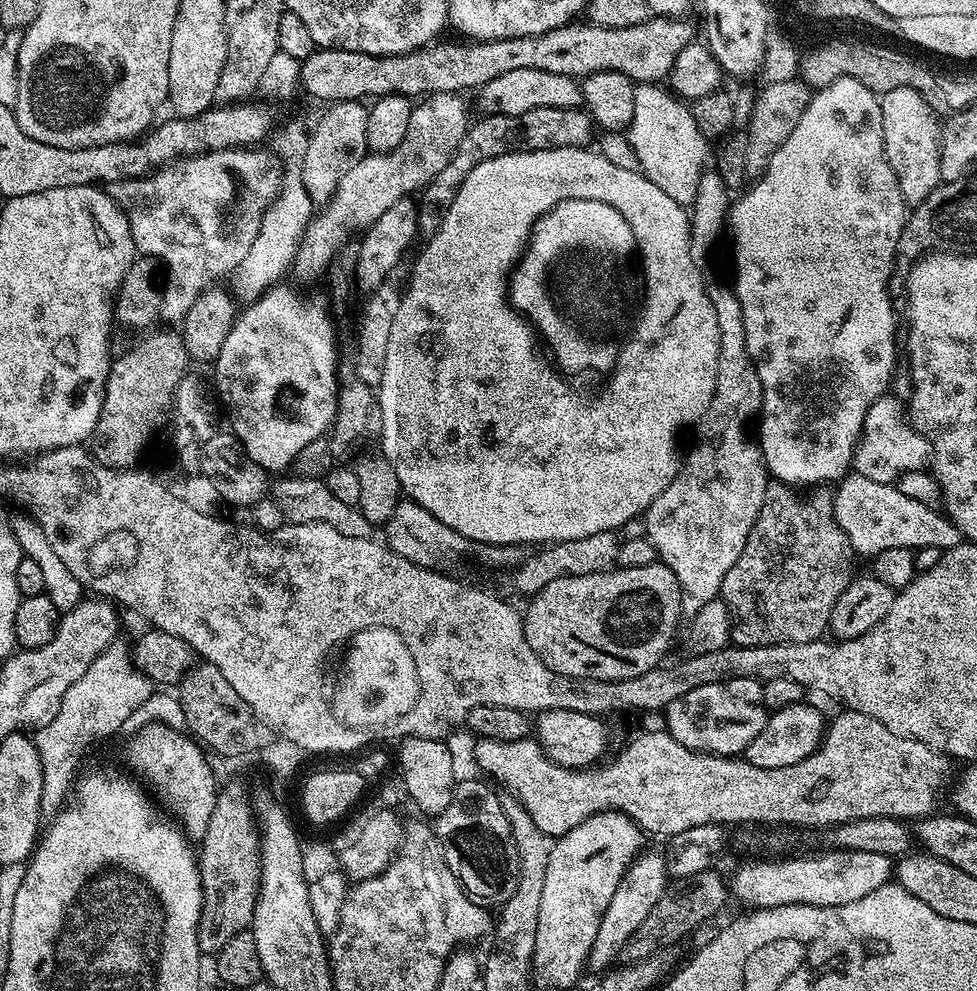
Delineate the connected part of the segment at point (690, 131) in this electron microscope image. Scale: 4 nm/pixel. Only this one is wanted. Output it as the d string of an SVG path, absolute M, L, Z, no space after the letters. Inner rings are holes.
M657 83L636 84L634 118L626 135L644 175L674 201L689 207L697 196L698 182L707 165L706 156L710 154L709 143L695 125L691 107Z

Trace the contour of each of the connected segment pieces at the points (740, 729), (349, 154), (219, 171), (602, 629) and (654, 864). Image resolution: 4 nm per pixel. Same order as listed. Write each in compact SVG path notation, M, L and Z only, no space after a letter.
M738 678L723 680L710 686L698 686L687 692L680 700L670 702L666 710L666 730L682 746L695 752L712 752L716 756L734 756L743 753L758 730L762 730L770 715L764 706L764 689L761 681Z
M357 100L335 101L322 117L316 129L311 129L308 137L308 149L302 162L302 182L306 186L306 194L310 194L313 205L323 206L334 194L338 182L342 182L347 172L362 158L369 155L366 146L366 127L369 118L365 103Z
M253 146L251 148L227 148L226 150L214 150L213 152L203 152L198 156L184 156L181 160L174 160L170 164L164 165L163 168L157 168L154 172L149 172L147 176L139 176L138 178L130 178L129 180L113 180L111 183L107 185L106 191L109 196L112 197L112 201L115 202L117 206L119 206L122 211L126 214L126 218L130 222L130 234L134 238L134 246L136 247L137 253L140 256L151 256L155 258L157 261L163 262L165 260L168 263L168 272L166 268L166 283L162 288L162 310L160 311L160 320L166 322L169 320L169 325L176 326L179 325L186 318L186 314L190 311L190 306L194 306L194 302L198 302L198 294L202 294L208 288L213 287L217 282L223 281L220 280L223 278L231 277L232 272L238 266L238 262L242 262L242 258L246 258L246 253L249 252L250 246L254 246L254 237L258 234L258 226L262 226L262 218L266 214L266 210L269 206L274 202L274 198L280 192L280 185L284 183L284 169L280 163L279 158L276 157L271 151L265 150L265 152L261 150L259 147Z
M659 562L650 566L634 566L633 568L616 566L611 570L600 573L556 578L549 585L542 587L540 592L537 592L527 601L529 602L528 609L523 609L522 619L524 621L526 642L530 642L530 650L534 650L534 654L538 654L538 658L542 658L542 662L546 662L546 666L550 670L575 680L578 678L594 678L595 680L629 680L630 678L638 678L642 674L649 672L651 668L657 667L663 661L660 659L663 658L664 651L671 646L672 635L676 632L676 623L682 620L680 610L681 595L678 578L666 565Z
M645 851L637 856L635 862L627 868L626 874L618 884L614 895L610 898L610 905L603 912L602 921L599 922L597 937L591 946L588 955L587 967L597 972L609 969L616 961L620 948L624 946L628 937L642 924L646 914L654 910L654 902L662 898L664 889L670 883L670 873L665 857L656 852Z

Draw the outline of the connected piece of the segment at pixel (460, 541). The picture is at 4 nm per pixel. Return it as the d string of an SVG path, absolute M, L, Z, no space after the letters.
M404 498L394 514L390 514L386 525L388 537L386 543L394 554L406 558L406 562L414 562L414 566L432 568L435 572L451 573L468 555L477 556L484 564L493 564L496 568L515 570L523 563L526 552L519 544L473 544L462 534L450 530L446 522L438 522L430 510L418 506L418 502Z

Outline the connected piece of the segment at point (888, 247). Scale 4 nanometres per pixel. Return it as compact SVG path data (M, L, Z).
M838 78L838 79L837 79L837 80L835 80L835 81L834 81L834 82L830 82L830 83L829 83L829 84L827 84L827 86L825 86L825 87L824 87L824 88L822 88L822 89L819 89L819 90L816 90L816 91L813 91L813 92L812 92L812 93L811 93L811 100L810 100L810 102L809 102L809 104L808 104L808 105L807 105L807 106L806 106L806 110L805 110L805 112L804 112L804 113L803 113L803 114L802 114L802 118L800 118L800 119L799 119L799 120L798 120L798 124L797 124L797 125L796 125L796 126L795 126L795 127L794 127L794 131L793 131L793 132L791 132L791 133L790 133L790 138L786 138L786 142L782 142L782 146L778 146L778 150L777 150L777 151L776 151L776 153L775 153L775 154L774 154L774 158L770 158L770 162L769 162L769 163L768 163L768 168L767 168L767 169L766 169L766 171L765 171L765 172L764 172L764 175L763 175L763 176L761 176L761 177L759 177L759 179L757 179L757 180L756 180L756 181L755 181L755 183L753 183L753 184L756 184L756 185L754 185L754 186L753 186L753 188L752 188L752 192L748 192L748 191L745 191L745 192L744 192L744 193L743 193L743 194L740 194L740 195L744 195L744 194L745 194L745 196L740 196L740 197L738 197L738 198L737 198L737 200L736 200L736 197L735 197L735 200L734 200L734 203L733 203L733 204L732 204L732 205L731 205L731 208L730 208L730 211L729 211L729 213L728 213L728 219L727 219L727 221L726 221L726 224L727 224L727 227L728 227L728 228L729 228L729 229L730 229L730 236L731 236L731 232L732 232L732 264L733 264L733 266L734 266L734 267L736 267L736 280L735 280L735 279L734 279L734 287L735 287L735 290L736 290L736 297L737 297L737 298L738 298L738 302L739 302L739 303L740 303L740 309L741 309L741 310L742 310L742 322L743 322L743 323L744 323L744 325L745 325L745 326L746 326L746 346L747 346L747 347L748 347L748 353L749 353L749 354L750 354L750 358L751 358L751 359L752 359L752 365L754 365L754 367L755 367L755 368L756 368L756 373L757 373L757 374L758 374L758 382L762 382L762 390L763 390L763 391L764 391L764 401L763 401L763 402L762 402L762 406L761 406L761 407L760 407L760 415L759 415L759 417L758 417L758 425L759 425L759 424L760 424L760 436L759 436L759 435L758 435L758 443L759 443L759 445L760 445L760 453L762 453L762 454L763 454L763 456L764 456L764 465L766 465L766 467L768 467L768 474L769 474L769 477L771 477L771 479L772 479L772 480L773 480L773 481L776 481L776 482L779 482L779 483L781 483L781 484L786 484L786 485L789 485L789 486L828 486L828 485L831 485L831 484L832 484L832 483L833 483L833 482L839 482L839 481L841 481L841 480L843 480L843 479L844 479L844 477L845 477L845 476L847 476L847 475L849 475L849 472L850 472L850 469L851 469L851 468L852 468L852 456L853 456L853 455L854 455L854 453L856 453L856 444L857 444L857 443L858 443L858 442L859 442L859 440L860 440L860 434L861 434L861 432L863 432L863 430L864 430L864 419L865 419L865 418L866 418L866 414L867 414L867 413L868 413L868 411L869 411L869 410L870 410L870 406L871 406L871 405L872 405L872 404L873 404L873 402L875 402L875 400L876 400L876 399L878 399L878 398L879 398L879 397L880 397L880 396L882 396L882 395L885 395L885 393L887 393L887 392L888 392L888 391L889 391L889 389L891 389L891 387L892 387L892 381L893 381L893 379L894 379L894 377L895 377L895 375L896 375L896 373L897 373L897 371L898 371L898 365L896 365L896 312L895 312L895 310L894 310L894 309L892 309L892 296L893 296L893 293L892 293L892 292L891 292L891 291L890 291L890 289L889 289L889 286L888 286L888 283L889 283L889 282L890 282L890 278L891 278L891 277L892 277L892 270L893 270L893 267L894 267L894 265L895 265L895 263L896 263L896 247L897 247L897 246L898 246L898 238L899 238L899 237L900 237L900 235L901 235L901 234L902 234L902 230L903 230L903 229L904 229L904 221L905 221L905 219L906 219L906 203L905 203L905 201L904 201L904 198L903 198L903 194L902 194L902 190L900 190L900 189L899 189L899 184L898 184L898 178L896 178L896 177L895 177L895 172L894 172L894 170L893 170L893 169L892 169L892 168L891 168L891 166L890 166L890 162L889 162L889 161L888 161L888 160L887 160L887 154L886 154L886 146L884 146L884 145L883 145L883 130L882 130L882 110L881 110L881 109L880 109L880 102L879 102L879 99L878 99L878 96L877 96L877 93L875 93L875 92L872 92L872 91L871 91L871 90L869 90L869 89L868 89L868 88L867 88L867 87L866 87L866 86L862 86L862 82L858 82L858 81L857 81L857 80L855 80L855 79L854 79L854 78Z

